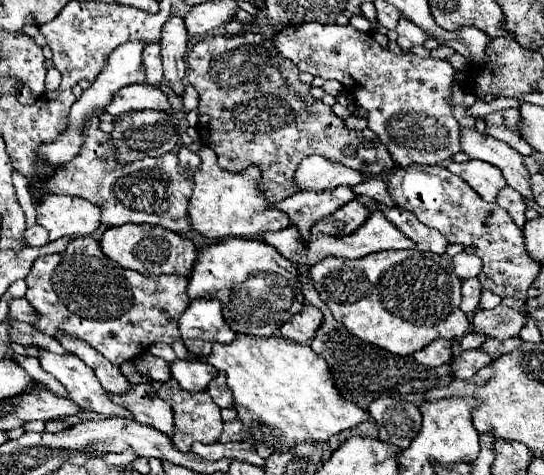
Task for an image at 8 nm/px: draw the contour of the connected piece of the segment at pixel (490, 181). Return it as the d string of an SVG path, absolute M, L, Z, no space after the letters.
M469 159L465 163L449 163L447 169L465 179L479 193L479 197L489 203L493 203L497 199L497 193L507 187L501 171L497 171L497 167L493 167L491 163Z

